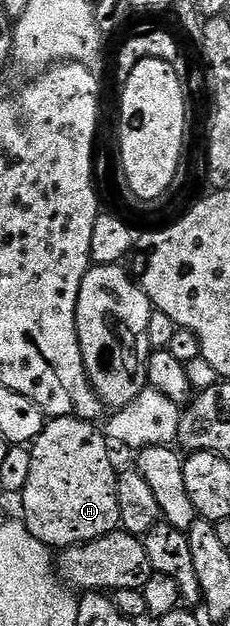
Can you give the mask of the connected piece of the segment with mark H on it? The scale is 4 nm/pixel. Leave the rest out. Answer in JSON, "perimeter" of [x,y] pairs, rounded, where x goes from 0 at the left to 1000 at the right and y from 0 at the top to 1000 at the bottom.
{"perimeter":[[[243,665],[191,676],[178,693],[130,711],[126,770],[109,770],[91,788],[91,829],[143,853],[143,859],[161,859],[226,879],[270,879],[339,869],[383,869],[443,856],[470,856],[522,842],[509,802],[517,764],[509,746],[500,748],[496,738],[483,736],[483,722],[465,714],[474,704],[426,676],[330,665]]]}

